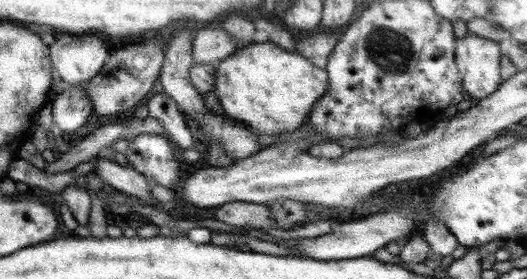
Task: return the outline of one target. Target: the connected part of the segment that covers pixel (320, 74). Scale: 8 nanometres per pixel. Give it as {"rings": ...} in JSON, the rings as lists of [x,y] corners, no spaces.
{"rings":[[[270,40],[244,46],[216,63],[215,92],[224,112],[230,118],[255,128],[261,135],[280,136],[287,131],[292,133],[303,129],[314,103],[325,95],[329,83],[325,69],[316,67],[308,59],[304,59],[303,55],[283,49]]]}

